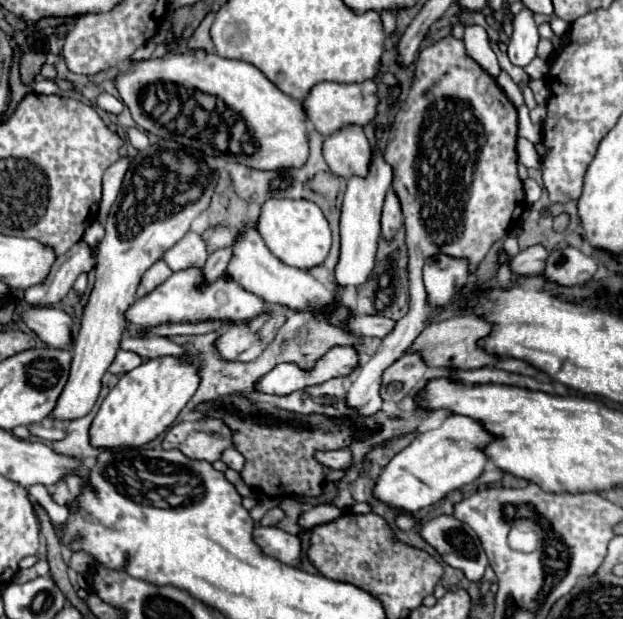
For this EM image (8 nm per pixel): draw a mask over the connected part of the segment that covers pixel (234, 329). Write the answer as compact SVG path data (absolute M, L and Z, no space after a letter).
M274 309L222 329L218 339L220 355L228 361L252 361L256 359L274 339L276 331L284 325L286 315Z

